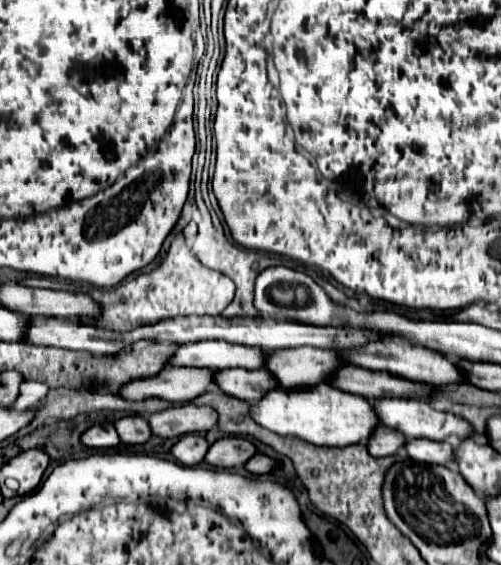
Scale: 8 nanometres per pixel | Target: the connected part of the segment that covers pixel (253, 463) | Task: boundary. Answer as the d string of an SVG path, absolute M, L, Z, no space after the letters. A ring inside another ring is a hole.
M255 454L253 460L249 460L249 462L245 464L245 470L251 472L251 474L255 474L255 476L259 476L259 474L267 474L267 472L271 472L273 466L275 466L275 462L273 462L269 456Z

